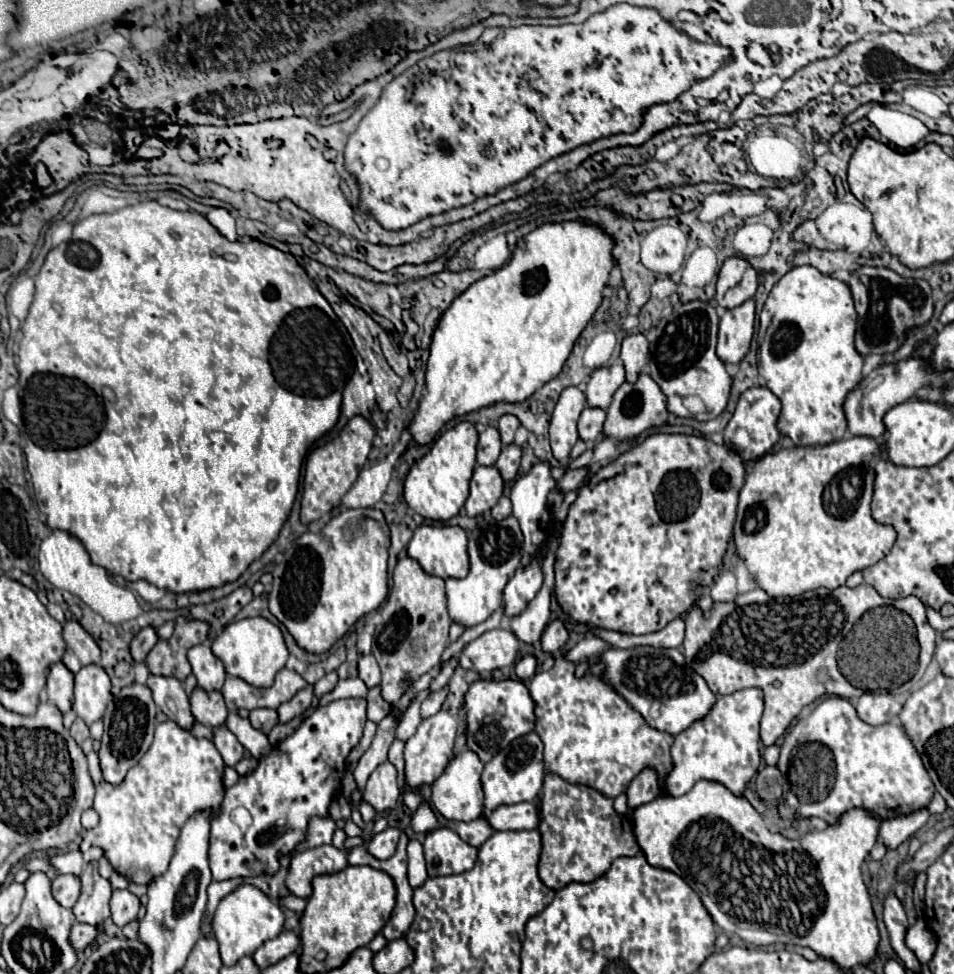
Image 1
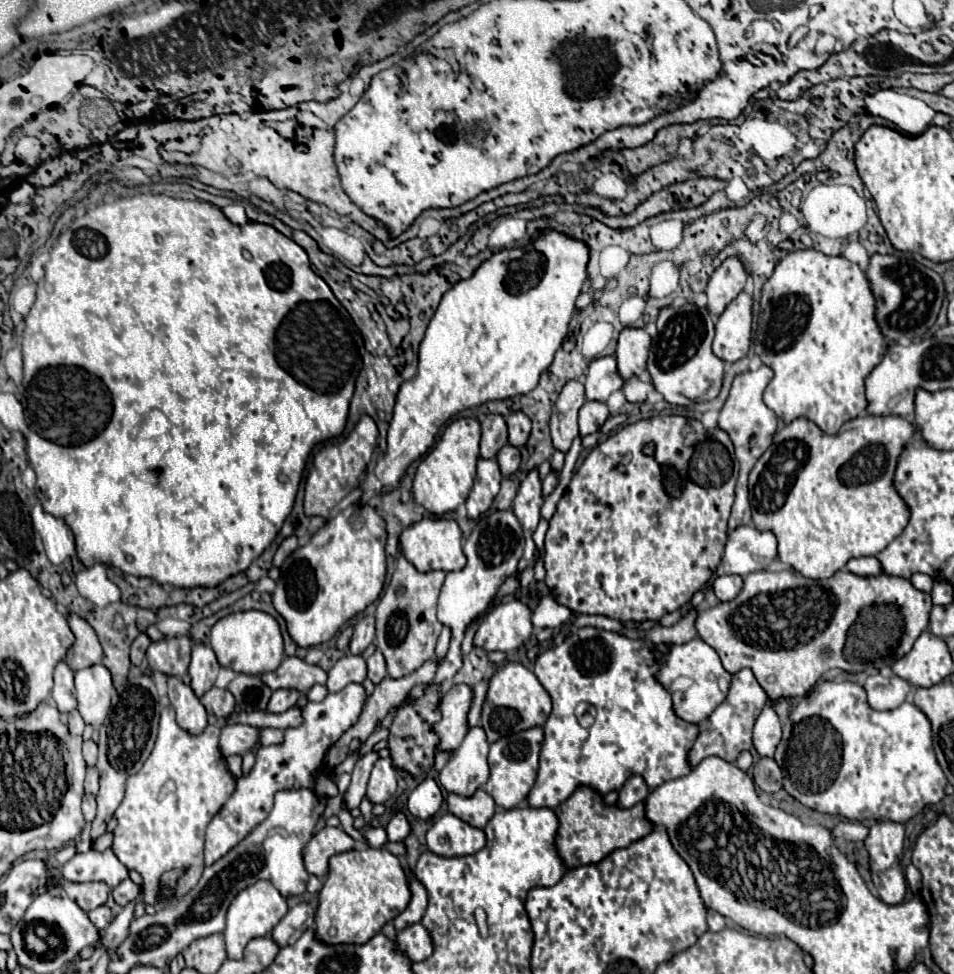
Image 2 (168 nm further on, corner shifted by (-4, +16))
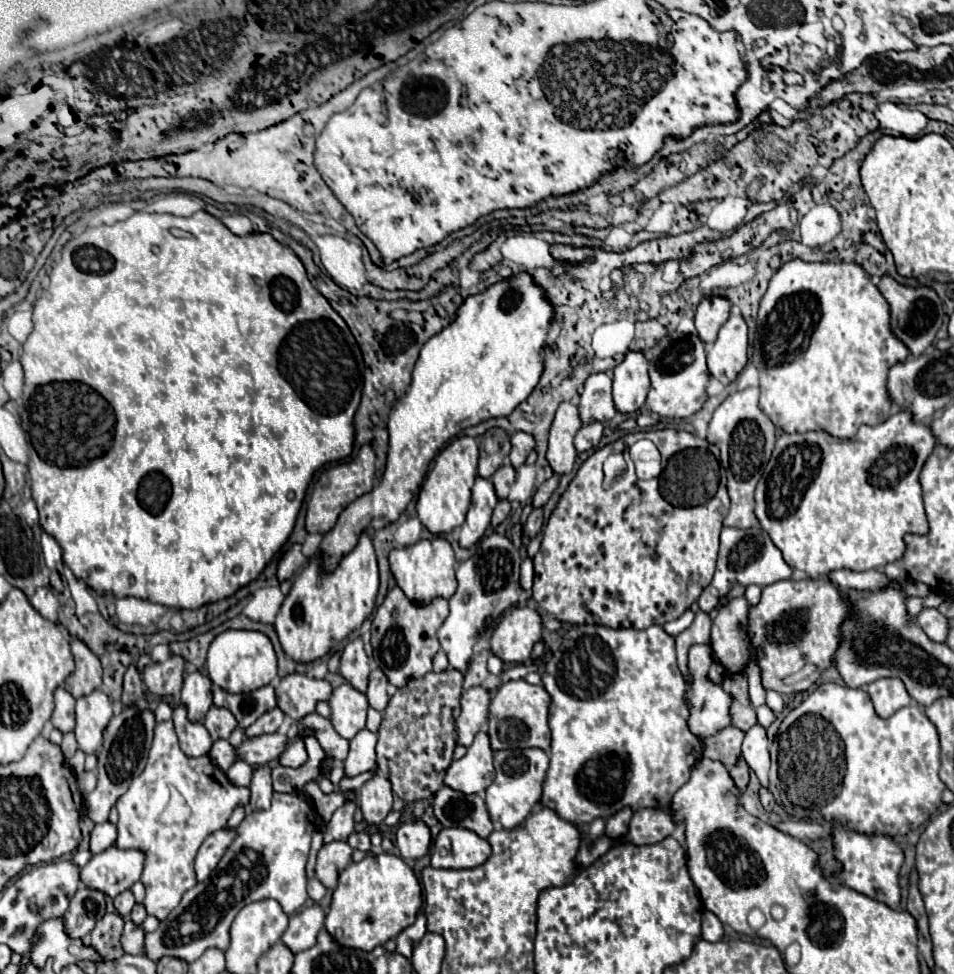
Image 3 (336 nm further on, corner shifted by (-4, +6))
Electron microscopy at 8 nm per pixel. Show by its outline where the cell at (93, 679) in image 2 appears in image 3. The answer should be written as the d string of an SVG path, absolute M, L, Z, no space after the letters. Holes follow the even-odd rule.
M93 690L91 694L77 698L75 714L77 714L75 736L77 736L79 748L85 754L97 752L103 742L103 728L113 716L111 700L107 698L105 692Z

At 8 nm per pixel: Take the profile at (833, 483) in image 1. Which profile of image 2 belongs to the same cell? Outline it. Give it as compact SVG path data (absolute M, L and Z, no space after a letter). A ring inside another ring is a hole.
M867 414L857 420L847 422L837 434L827 436L811 420L797 418L773 436L773 444L757 460L749 474L749 500L755 528L773 532L779 542L779 560L791 564L793 570L805 578L829 578L851 558L877 556L903 532L909 522L909 508L895 490L893 476L905 444L909 444L909 440L919 434L917 424L893 414Z

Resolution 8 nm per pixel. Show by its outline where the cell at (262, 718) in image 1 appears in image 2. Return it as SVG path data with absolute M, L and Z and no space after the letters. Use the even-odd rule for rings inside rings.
M237 674L227 684L227 690L235 696L235 702L243 712L265 710L271 698L271 688L261 680L261 676Z

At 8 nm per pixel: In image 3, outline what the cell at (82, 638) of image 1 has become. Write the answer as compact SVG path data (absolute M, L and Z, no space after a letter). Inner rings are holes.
M79 638L71 640L71 652L75 656L75 672L65 680L65 690L69 690L75 698L85 696L101 686L101 662Z

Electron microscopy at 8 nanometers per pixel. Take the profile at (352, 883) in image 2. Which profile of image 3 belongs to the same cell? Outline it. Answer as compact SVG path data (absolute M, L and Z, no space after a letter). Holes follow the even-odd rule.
M393 854L365 856L361 862L351 862L341 874L333 900L325 916L325 928L331 936L341 932L337 940L341 946L373 950L383 946L389 938L395 938L401 930L411 926L423 904L421 886L413 870Z

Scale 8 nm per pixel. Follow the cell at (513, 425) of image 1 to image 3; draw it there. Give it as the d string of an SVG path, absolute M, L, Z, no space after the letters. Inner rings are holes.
M515 432L515 434L511 436L511 446L513 446L513 448L511 448L509 460L511 460L511 464L513 464L515 468L519 468L519 466L523 466L527 454L535 448L535 440L533 440L533 436L527 434L527 432Z

